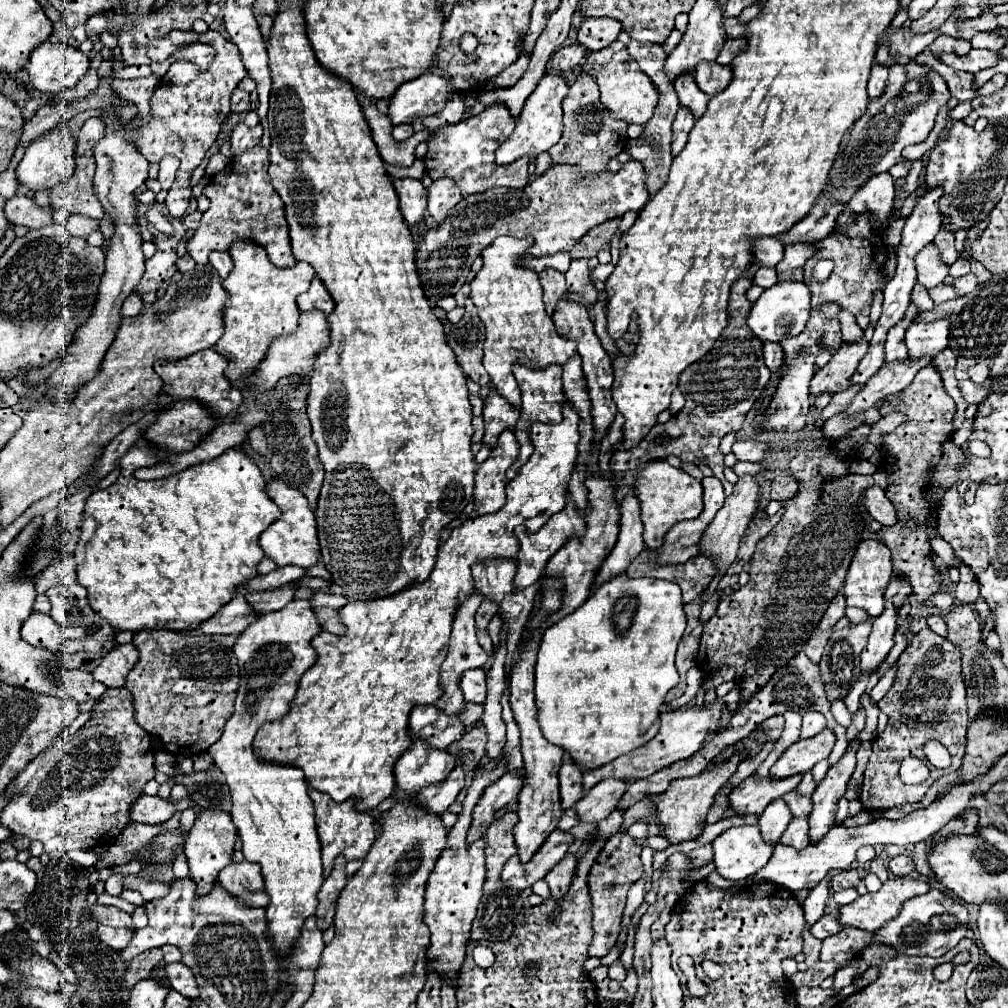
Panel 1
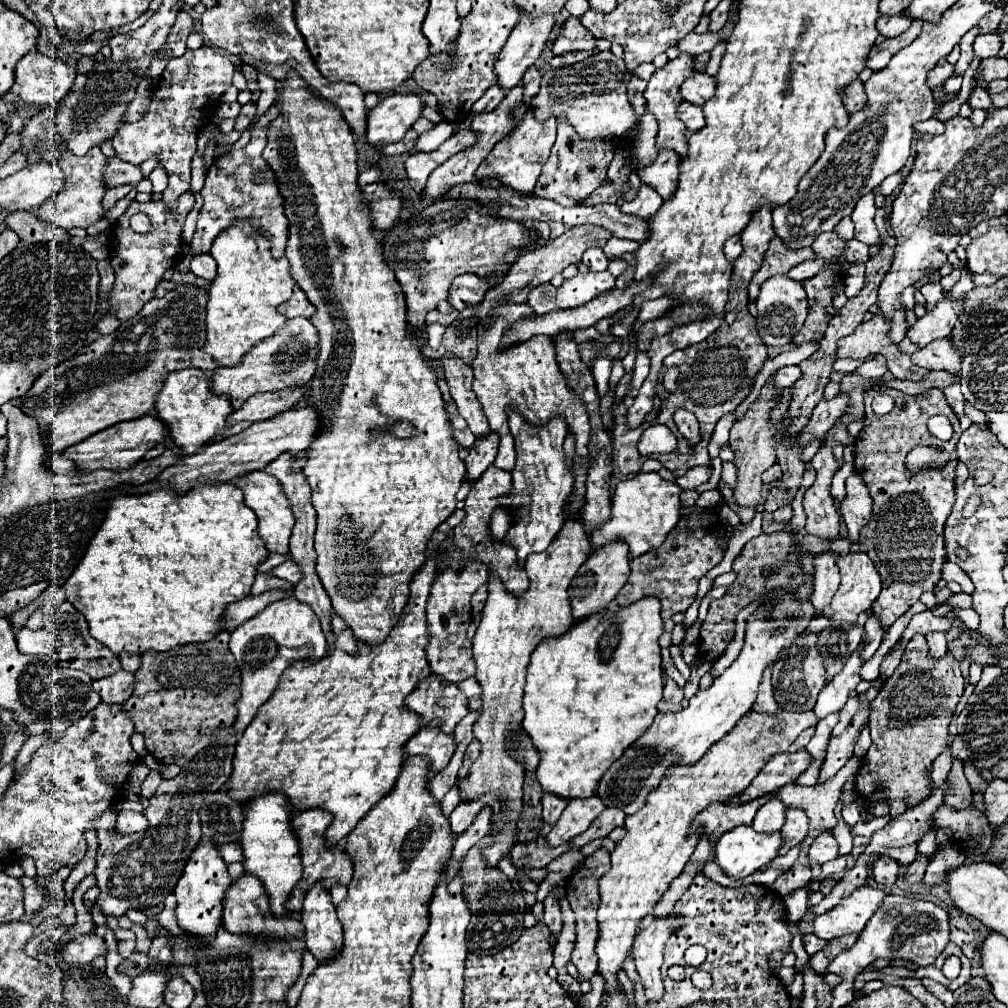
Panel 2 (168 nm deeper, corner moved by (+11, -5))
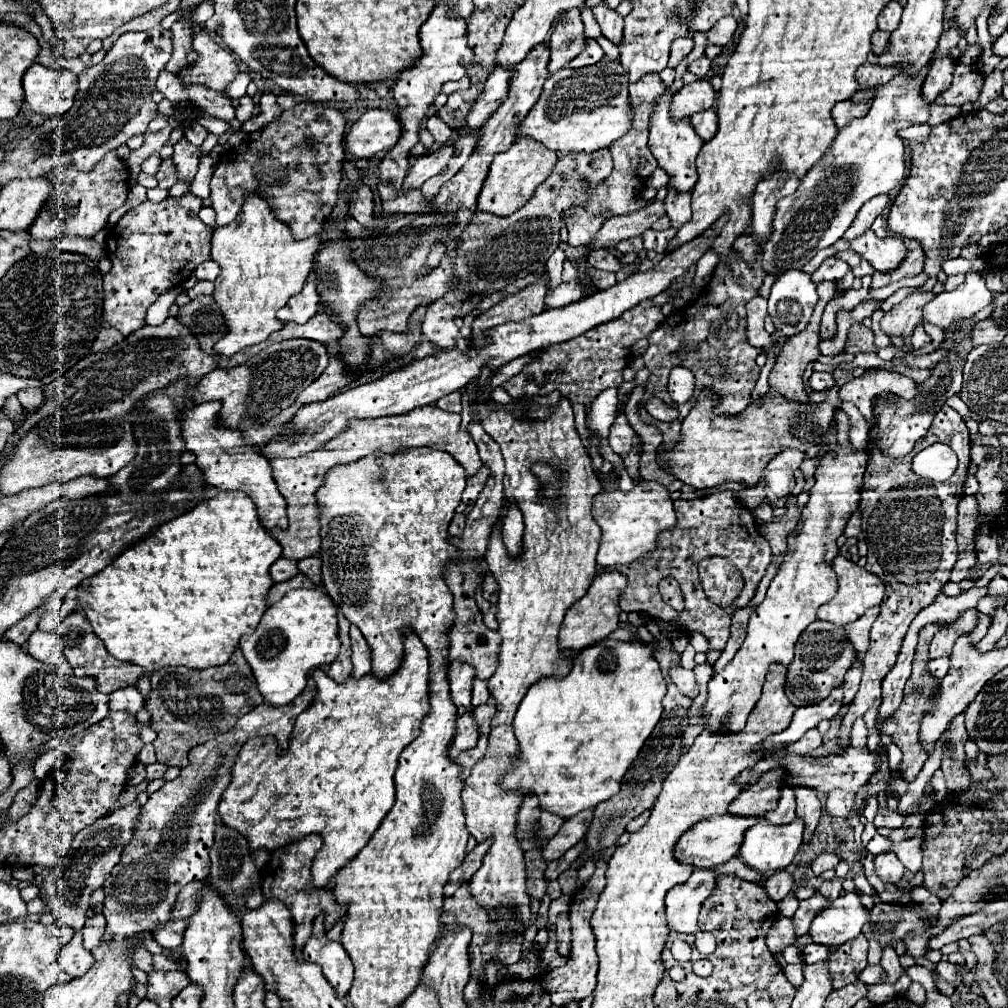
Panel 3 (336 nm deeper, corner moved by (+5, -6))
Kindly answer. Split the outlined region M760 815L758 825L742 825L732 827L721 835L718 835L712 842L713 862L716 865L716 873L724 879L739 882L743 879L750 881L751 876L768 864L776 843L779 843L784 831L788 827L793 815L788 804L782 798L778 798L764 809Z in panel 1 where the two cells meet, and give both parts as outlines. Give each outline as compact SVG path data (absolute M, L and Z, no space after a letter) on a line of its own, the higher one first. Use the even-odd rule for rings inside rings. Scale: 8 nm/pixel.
M778 798L770 802L764 812L759 815L759 827L764 842L772 845L779 843L790 820L793 818L788 804L784 799Z
M759 824L732 827L711 844L716 873L733 882L750 881L751 876L768 864L775 847L764 842Z

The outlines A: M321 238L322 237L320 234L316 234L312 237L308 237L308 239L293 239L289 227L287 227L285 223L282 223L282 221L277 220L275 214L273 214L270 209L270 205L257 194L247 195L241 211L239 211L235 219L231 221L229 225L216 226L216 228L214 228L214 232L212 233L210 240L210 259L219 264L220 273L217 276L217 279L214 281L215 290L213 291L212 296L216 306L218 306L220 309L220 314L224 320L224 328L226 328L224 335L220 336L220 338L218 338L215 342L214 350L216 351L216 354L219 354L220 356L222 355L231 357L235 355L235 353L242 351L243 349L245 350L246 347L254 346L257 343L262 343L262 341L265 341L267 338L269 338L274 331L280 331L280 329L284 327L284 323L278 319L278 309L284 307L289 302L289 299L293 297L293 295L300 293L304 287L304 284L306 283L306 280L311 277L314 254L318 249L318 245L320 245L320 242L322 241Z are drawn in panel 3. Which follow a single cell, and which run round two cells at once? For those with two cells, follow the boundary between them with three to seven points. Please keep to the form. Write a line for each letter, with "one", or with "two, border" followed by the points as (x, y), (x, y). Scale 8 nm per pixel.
A: one

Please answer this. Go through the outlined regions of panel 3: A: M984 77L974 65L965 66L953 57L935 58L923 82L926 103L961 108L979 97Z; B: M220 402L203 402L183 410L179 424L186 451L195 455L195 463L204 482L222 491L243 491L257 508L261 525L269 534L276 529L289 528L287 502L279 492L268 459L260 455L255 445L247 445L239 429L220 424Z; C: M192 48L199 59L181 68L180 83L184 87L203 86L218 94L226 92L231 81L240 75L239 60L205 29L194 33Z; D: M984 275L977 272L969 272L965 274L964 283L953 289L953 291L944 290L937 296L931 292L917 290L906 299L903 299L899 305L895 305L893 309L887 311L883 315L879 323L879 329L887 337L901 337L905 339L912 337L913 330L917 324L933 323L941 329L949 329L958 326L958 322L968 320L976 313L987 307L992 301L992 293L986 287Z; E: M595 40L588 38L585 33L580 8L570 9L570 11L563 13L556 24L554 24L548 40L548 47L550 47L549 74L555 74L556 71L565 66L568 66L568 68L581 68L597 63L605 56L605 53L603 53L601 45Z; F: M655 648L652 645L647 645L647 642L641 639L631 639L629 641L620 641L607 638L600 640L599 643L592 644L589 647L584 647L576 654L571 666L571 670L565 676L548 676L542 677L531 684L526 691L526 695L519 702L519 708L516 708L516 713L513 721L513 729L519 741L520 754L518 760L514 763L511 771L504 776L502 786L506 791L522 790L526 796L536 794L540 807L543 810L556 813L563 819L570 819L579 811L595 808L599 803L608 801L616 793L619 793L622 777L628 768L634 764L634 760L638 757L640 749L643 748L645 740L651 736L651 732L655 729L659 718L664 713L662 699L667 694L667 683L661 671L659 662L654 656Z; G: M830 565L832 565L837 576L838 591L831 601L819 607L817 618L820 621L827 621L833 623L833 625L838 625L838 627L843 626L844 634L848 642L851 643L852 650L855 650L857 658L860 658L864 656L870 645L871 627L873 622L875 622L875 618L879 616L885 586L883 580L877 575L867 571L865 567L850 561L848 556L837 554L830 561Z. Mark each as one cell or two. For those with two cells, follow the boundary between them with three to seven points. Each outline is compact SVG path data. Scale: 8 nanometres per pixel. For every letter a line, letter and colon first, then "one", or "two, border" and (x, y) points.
A: two, border (956, 61), (950, 84), (934, 101)
B: one
C: one
D: two, border (934, 296), (921, 309), (922, 322)
E: two, border (588, 38), (586, 46), (568, 65)
F: one
G: two, border (879, 606), (872, 606), (859, 618), (843, 626)

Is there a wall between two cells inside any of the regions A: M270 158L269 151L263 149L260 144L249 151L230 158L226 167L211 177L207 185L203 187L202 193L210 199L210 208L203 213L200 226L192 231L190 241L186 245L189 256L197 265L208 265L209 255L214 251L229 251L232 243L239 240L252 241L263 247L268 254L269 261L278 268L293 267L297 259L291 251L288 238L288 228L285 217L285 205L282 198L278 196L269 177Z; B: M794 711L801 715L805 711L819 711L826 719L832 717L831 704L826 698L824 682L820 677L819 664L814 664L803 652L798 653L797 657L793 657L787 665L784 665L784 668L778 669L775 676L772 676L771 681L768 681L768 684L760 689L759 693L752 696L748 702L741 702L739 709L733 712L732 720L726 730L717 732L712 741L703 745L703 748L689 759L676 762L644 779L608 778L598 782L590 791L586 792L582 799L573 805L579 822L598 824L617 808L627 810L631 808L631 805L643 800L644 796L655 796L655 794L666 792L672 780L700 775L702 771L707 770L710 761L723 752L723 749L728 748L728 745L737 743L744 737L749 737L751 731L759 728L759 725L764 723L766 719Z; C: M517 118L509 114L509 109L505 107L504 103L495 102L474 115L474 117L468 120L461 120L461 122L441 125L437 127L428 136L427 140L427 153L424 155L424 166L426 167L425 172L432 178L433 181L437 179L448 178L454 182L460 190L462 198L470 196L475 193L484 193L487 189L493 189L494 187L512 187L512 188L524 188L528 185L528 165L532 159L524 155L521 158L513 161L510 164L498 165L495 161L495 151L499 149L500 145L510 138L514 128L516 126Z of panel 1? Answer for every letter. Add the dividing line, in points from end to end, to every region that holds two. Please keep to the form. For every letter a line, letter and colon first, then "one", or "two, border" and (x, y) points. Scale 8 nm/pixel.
A: one
B: two, border (628, 779), (626, 782), (627, 786), (617, 802), (617, 807)
C: one

